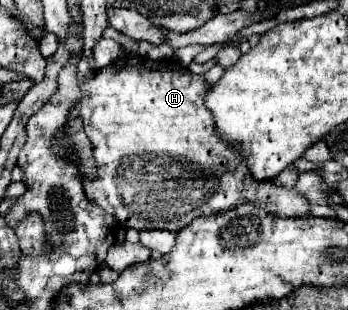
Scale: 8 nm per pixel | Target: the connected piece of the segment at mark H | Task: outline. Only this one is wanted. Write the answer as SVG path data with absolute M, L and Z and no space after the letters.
M138 55L122 57L114 65L98 69L94 77L80 83L82 97L72 105L68 119L80 119L84 123L84 133L92 143L92 153L96 159L96 177L84 175L82 179L86 197L106 213L116 217L120 215L120 219L126 221L126 227L134 227L138 231L180 231L180 227L186 227L188 221L196 217L220 211L226 213L248 201L278 217L308 215L310 203L300 199L296 191L278 189L270 181L250 179L236 147L228 147L216 137L212 113L202 101L206 91L208 83L200 75L190 75L174 59L152 61Z

